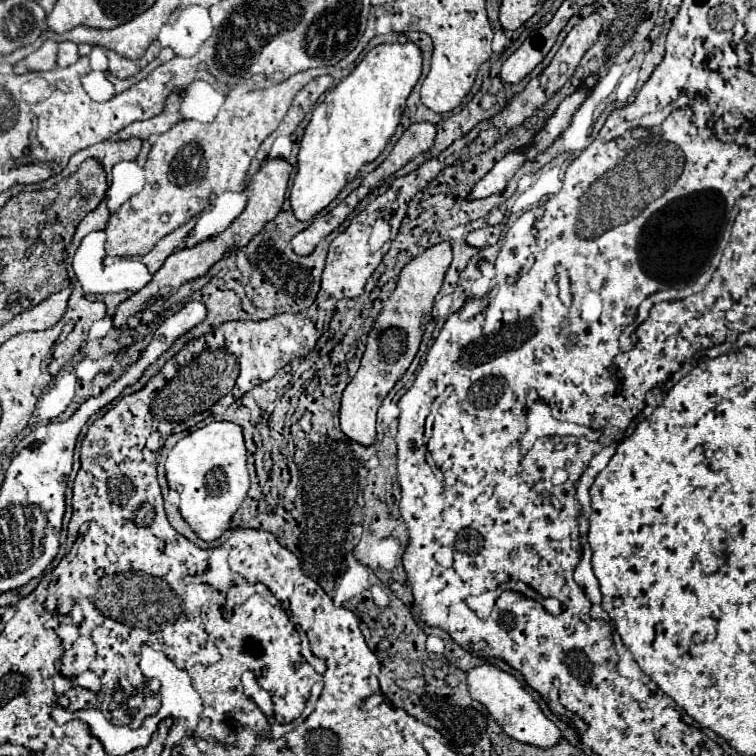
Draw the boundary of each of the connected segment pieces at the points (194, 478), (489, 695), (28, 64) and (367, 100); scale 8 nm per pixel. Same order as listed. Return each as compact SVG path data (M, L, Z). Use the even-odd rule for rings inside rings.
M214 421L180 439L166 457L166 479L180 495L180 513L204 541L218 539L246 499L250 477L246 469L246 447L242 427L228 421Z
M484 663L466 671L466 679L472 699L480 701L488 709L488 713L496 719L496 723L500 723L508 737L536 747L552 747L560 739L560 729L542 713L540 705L532 699L532 695L520 685L520 681L514 675L490 663Z
M44 41L44 45L34 51L32 55L24 57L14 65L14 73L28 73L28 71L50 71L56 67L56 41Z
M382 43L382 45L376 45L372 51L368 51L366 57L356 65L356 69L354 69L346 79L342 79L342 81L326 95L326 99L324 99L320 105L316 105L316 109L314 109L314 113L312 113L312 119L310 119L310 123L308 123L306 129L304 129L304 137L302 137L300 153L298 153L298 173L296 173L292 191L290 191L292 213L296 215L296 219L300 219L300 221L310 221L310 219L314 219L314 215L318 215L324 207L328 207L328 205L338 197L338 193L340 193L340 191L344 189L344 185L348 183L348 175L352 175L352 173L358 175L358 171L360 171L366 163L372 163L372 161L386 149L388 139L394 135L396 127L400 125L402 111L404 111L404 107L406 107L406 99L408 99L408 95L412 93L414 85L418 83L420 73L422 73L422 51L420 51L418 45L414 45L414 43L404 43L404 45L402 45L402 43Z

